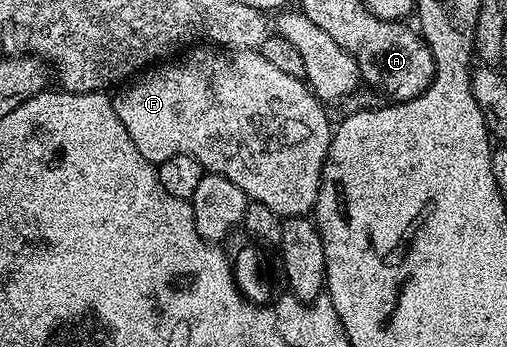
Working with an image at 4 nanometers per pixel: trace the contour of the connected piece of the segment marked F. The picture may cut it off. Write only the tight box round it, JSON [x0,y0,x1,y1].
[112,47,332,219]

